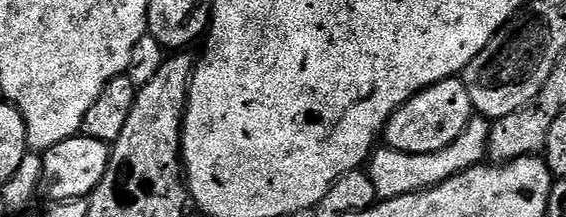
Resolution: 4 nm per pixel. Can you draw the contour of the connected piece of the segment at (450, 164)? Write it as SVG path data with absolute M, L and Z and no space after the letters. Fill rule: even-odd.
M475 116L449 145L432 154L408 154L406 149L376 149L365 166L368 176L373 180L376 195L380 199L396 198L418 190L428 190L431 186L441 184L469 168L480 165L487 155L490 131L488 119Z

